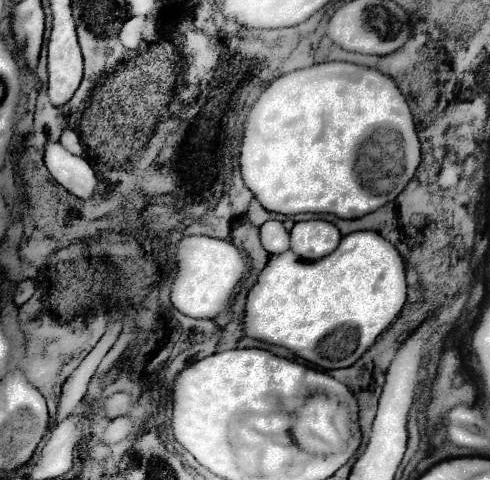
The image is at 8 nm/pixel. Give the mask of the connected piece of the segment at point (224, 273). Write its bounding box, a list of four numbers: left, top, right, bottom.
[172,237,248,319]

